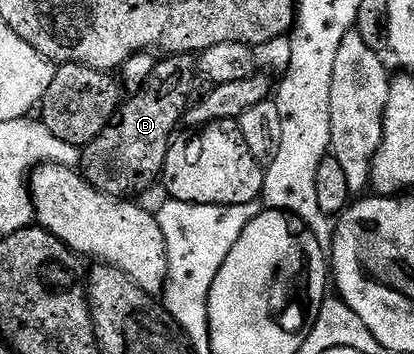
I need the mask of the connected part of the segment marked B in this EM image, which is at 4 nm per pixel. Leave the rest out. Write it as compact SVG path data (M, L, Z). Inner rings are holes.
M177 53L162 59L156 60L145 87L130 94L120 104L115 120L82 150L81 172L97 191L127 199L160 180L167 152L177 133L175 128L184 120L192 100L191 88L197 82L197 61L192 54Z

